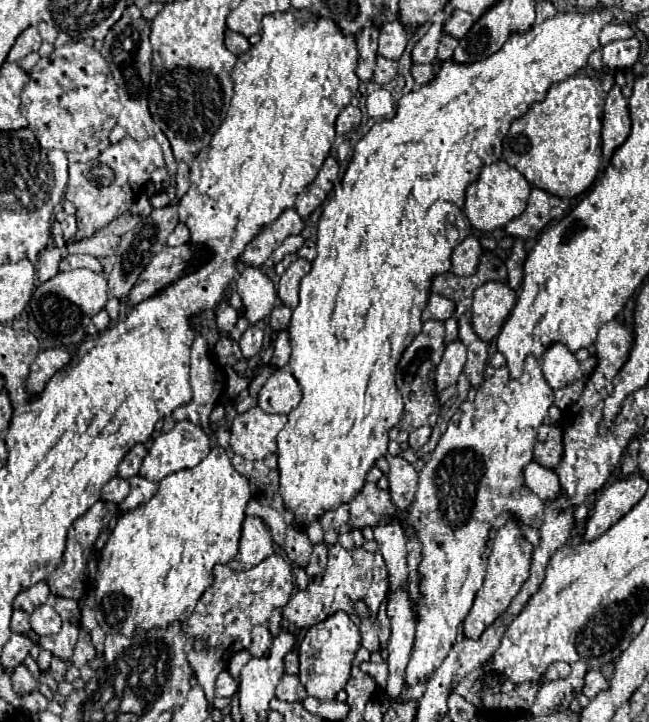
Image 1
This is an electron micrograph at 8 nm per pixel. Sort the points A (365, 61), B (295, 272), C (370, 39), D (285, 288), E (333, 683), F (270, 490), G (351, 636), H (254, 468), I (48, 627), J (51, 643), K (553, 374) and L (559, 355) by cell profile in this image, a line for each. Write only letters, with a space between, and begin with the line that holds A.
A C
B D
E G
F H
I
J
K L

